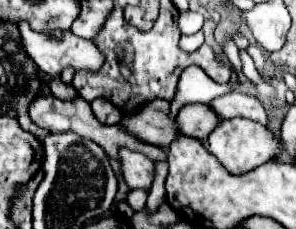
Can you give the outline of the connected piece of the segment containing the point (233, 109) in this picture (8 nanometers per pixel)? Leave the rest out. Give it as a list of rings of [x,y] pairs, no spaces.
[[[233,91],[229,95],[223,95],[219,99],[215,99],[213,109],[223,115],[223,119],[231,119],[231,117],[245,117],[263,125],[269,125],[269,115],[267,109],[263,107],[263,103],[247,93],[241,91]]]

